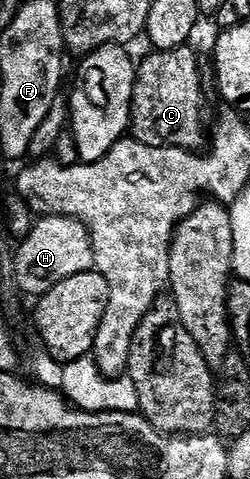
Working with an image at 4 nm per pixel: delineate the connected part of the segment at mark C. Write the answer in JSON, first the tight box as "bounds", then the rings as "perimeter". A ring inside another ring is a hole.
{"bounds":[130,45,206,152],"perimeter":[[[184,45],[178,47],[176,50],[161,50],[159,52],[152,52],[148,59],[143,63],[142,61],[136,67],[136,83],[134,84],[134,92],[132,93],[132,120],[130,127],[131,137],[135,138],[137,142],[146,144],[147,146],[167,146],[169,148],[188,148],[191,147],[193,151],[200,152],[206,146],[206,134],[204,138],[204,86],[200,83],[200,62],[196,59],[196,54],[191,50],[191,45]]]}

